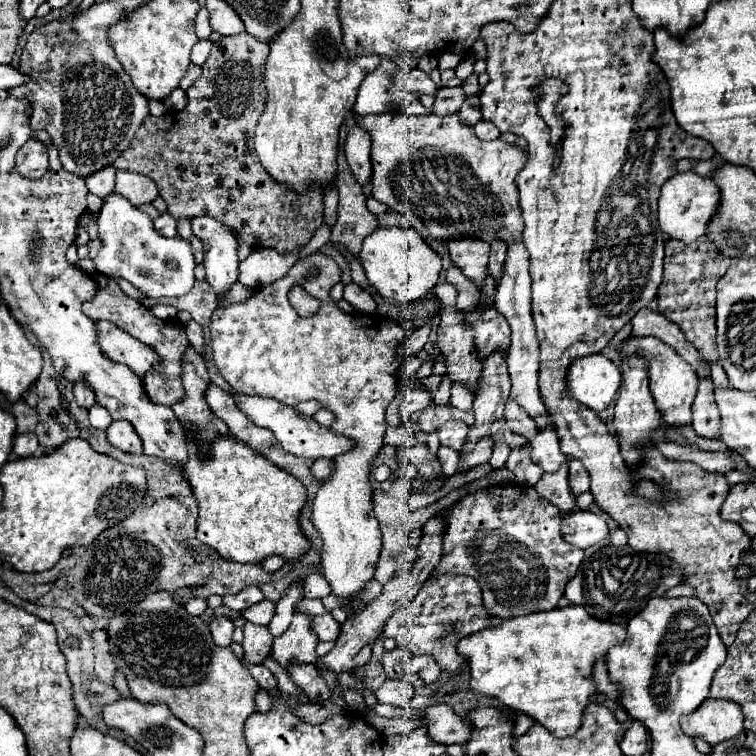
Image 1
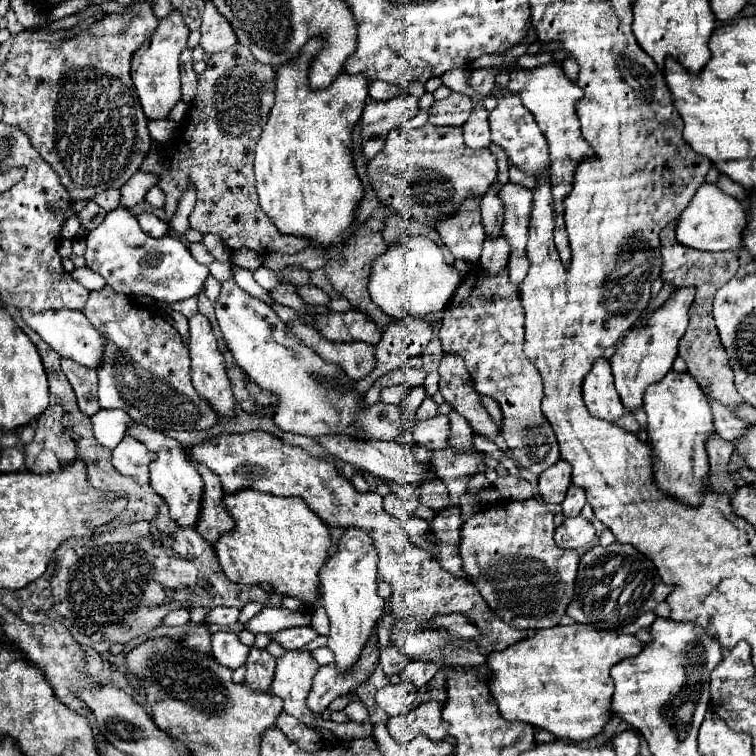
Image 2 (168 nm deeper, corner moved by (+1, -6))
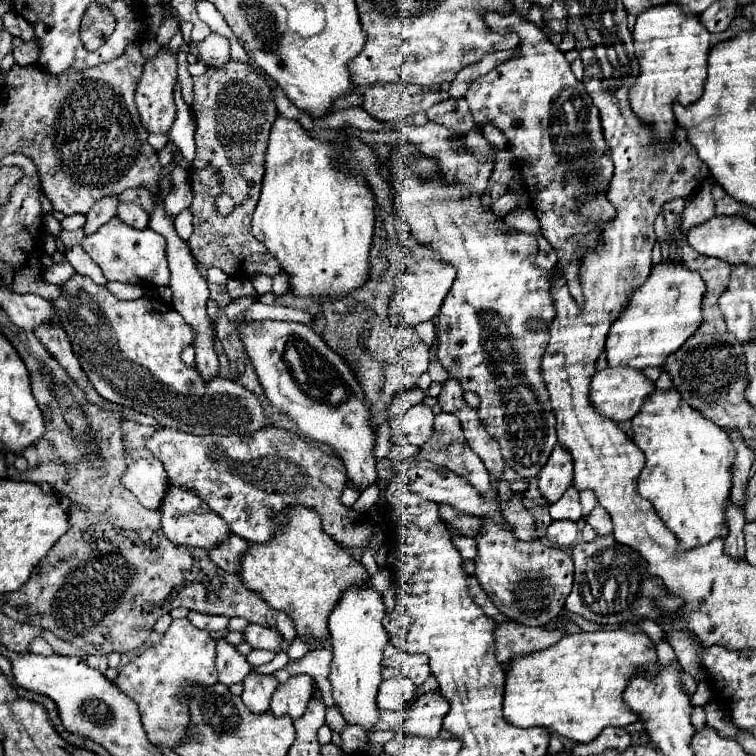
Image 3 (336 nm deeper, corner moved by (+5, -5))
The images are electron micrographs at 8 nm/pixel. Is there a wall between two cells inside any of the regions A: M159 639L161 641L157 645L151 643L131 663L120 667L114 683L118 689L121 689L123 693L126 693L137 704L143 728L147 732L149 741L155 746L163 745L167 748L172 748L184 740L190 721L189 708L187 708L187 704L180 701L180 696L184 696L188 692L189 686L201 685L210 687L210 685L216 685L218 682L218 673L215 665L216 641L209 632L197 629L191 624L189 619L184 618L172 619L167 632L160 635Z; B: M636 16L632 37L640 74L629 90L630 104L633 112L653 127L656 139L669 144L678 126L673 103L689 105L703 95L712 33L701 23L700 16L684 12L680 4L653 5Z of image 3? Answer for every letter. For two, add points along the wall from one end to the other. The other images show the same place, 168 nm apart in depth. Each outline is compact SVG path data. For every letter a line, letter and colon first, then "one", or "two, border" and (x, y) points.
A: one
B: one

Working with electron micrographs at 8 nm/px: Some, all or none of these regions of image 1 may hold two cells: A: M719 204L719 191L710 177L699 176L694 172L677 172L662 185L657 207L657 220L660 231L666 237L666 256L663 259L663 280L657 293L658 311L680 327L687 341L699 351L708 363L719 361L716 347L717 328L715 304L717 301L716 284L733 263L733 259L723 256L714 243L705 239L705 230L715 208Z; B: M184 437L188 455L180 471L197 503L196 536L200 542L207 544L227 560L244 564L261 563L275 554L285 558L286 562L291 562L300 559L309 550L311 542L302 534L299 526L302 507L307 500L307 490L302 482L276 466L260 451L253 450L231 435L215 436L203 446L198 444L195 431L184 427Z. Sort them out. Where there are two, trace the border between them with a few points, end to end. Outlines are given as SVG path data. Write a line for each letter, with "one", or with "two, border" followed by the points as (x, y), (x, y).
A: two, border (703, 238), (701, 237), (690, 242), (673, 238), (666, 239)
B: one

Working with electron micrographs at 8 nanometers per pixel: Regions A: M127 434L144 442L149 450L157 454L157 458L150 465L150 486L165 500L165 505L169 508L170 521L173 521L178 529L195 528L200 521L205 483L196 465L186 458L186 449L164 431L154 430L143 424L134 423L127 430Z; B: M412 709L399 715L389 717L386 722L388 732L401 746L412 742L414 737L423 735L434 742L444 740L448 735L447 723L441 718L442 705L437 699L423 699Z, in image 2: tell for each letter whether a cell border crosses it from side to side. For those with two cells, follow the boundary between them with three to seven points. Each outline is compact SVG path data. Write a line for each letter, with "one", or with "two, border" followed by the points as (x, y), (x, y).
A: one
B: one

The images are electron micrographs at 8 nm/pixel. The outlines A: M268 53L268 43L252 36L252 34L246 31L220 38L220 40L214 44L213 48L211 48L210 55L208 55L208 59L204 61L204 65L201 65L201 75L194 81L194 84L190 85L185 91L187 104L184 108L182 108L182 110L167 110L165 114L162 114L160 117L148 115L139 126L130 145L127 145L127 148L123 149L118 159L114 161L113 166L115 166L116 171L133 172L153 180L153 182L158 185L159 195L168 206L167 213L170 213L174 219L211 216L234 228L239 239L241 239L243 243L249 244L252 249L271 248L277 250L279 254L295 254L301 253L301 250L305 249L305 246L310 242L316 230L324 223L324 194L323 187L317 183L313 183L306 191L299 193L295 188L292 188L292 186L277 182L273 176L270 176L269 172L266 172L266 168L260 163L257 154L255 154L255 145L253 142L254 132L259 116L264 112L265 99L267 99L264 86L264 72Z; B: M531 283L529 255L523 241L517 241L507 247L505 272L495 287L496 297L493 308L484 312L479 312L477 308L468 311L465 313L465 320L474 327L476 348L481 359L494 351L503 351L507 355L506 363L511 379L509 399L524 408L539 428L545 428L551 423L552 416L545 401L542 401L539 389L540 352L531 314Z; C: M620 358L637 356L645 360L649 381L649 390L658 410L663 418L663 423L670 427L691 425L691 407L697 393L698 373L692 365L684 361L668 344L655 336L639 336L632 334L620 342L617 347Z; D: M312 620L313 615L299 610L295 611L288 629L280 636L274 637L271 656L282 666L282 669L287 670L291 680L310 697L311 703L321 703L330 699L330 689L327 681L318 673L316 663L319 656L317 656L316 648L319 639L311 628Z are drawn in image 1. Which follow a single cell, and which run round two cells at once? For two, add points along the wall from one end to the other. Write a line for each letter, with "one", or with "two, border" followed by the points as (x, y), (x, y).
A: one
B: two, border (493, 306), (506, 320), (510, 328), (510, 341), (506, 353)
C: one
D: two, border (315, 664), (313, 662), (291, 662), (286, 669)

